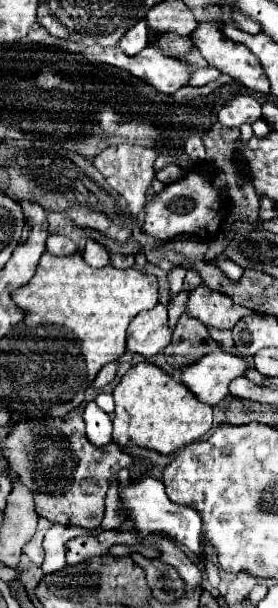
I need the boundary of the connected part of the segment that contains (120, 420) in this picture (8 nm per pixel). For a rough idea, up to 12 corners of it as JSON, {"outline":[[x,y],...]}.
{"outline":[[153,362],[111,392],[113,442],[173,454],[213,408]]}

